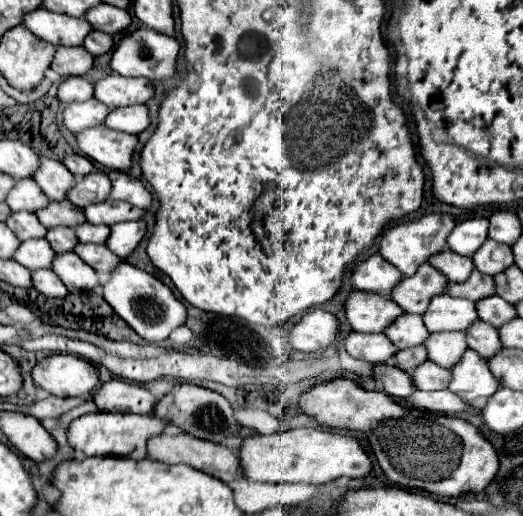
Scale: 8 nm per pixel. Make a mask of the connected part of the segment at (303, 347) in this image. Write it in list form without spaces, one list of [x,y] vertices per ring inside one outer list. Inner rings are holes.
[[[315,308],[303,314],[303,318],[289,328],[287,340],[289,340],[289,346],[295,350],[317,352],[331,346],[337,330],[339,330],[339,324],[335,316]]]

